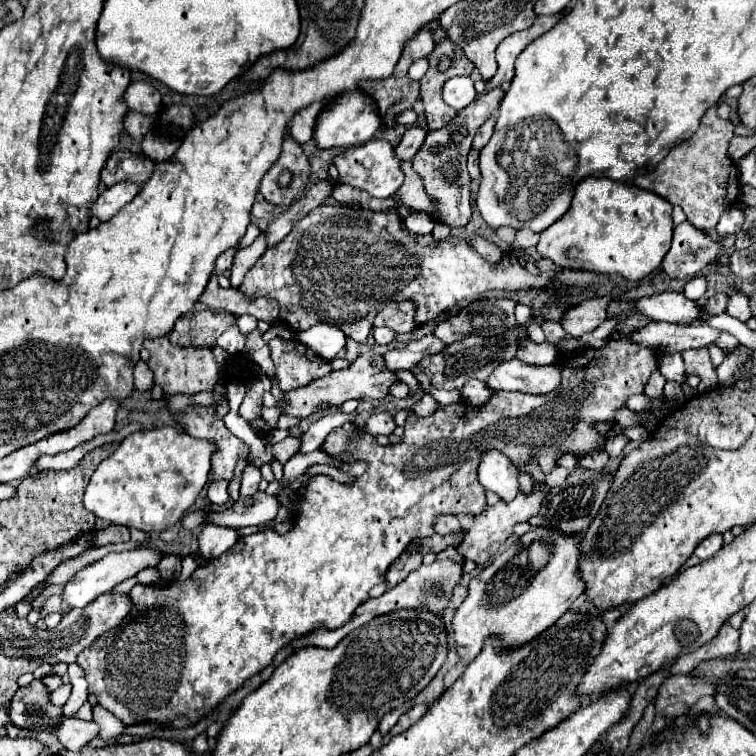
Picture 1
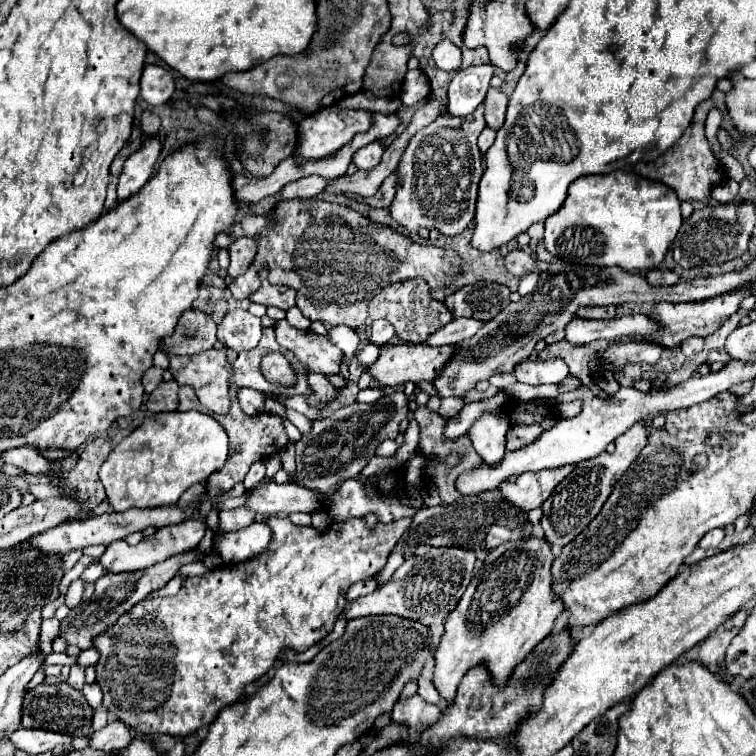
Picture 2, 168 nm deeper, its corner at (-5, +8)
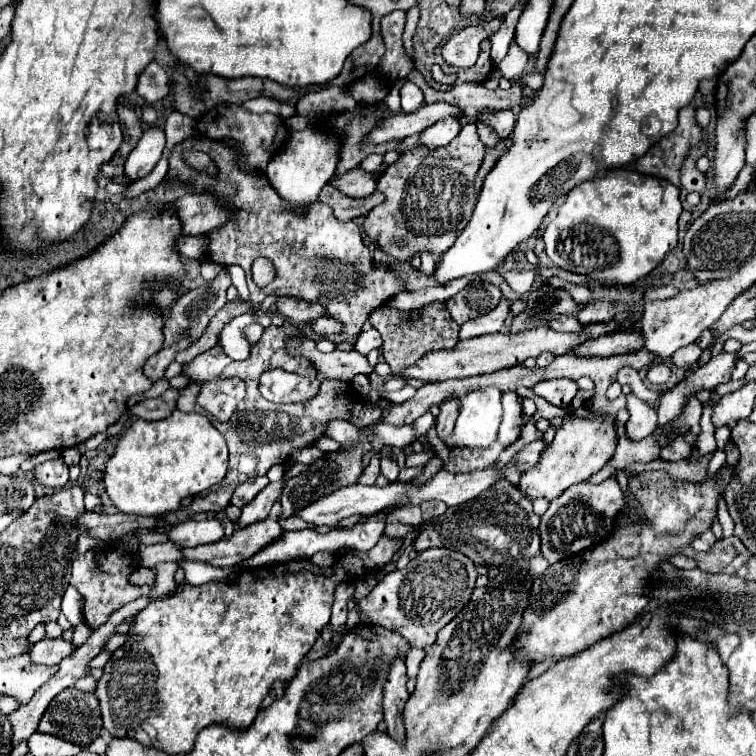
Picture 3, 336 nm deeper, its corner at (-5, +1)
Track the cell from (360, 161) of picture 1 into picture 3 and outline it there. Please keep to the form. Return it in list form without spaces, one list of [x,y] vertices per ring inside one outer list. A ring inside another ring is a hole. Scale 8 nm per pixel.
[[[368,155],[362,161],[362,169],[368,171],[368,173],[378,173],[382,169],[382,163],[384,163],[384,157],[382,155]]]

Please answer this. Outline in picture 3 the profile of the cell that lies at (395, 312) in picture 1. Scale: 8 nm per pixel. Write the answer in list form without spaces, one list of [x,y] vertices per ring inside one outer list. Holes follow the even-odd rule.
[[[434,301],[422,309],[398,311],[398,309],[378,309],[370,315],[370,323],[382,335],[382,355],[390,365],[392,375],[402,375],[402,371],[414,365],[420,357],[430,351],[452,349],[458,343],[460,325],[450,317],[446,303]]]

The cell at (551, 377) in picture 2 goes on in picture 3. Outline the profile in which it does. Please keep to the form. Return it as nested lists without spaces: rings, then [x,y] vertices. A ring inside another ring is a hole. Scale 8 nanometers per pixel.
[[[560,379],[560,381],[542,381],[540,385],[534,385],[532,391],[540,397],[544,397],[548,403],[566,409],[568,413],[572,413],[572,399],[576,397],[578,385],[572,379]]]

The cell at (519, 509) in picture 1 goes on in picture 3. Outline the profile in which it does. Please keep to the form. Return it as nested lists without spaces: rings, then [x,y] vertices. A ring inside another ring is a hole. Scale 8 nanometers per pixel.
[[[588,409],[588,413],[590,413],[588,419],[564,419],[562,427],[556,431],[552,445],[542,453],[540,461],[532,467],[532,471],[522,475],[518,487],[522,493],[528,493],[530,499],[546,497],[548,501],[552,501],[568,487],[586,481],[608,459],[612,459],[618,443],[616,417],[596,409]]]

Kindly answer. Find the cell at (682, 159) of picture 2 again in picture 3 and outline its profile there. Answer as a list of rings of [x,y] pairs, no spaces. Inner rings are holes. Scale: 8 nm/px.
[[[686,105],[684,109],[680,109],[678,119],[680,119],[678,127],[670,135],[662,137],[636,163],[636,169],[640,173],[668,179],[676,187],[680,187],[678,173],[680,173],[682,161],[684,161],[688,149],[700,141],[700,133],[702,133],[702,129],[696,125],[692,105]]]

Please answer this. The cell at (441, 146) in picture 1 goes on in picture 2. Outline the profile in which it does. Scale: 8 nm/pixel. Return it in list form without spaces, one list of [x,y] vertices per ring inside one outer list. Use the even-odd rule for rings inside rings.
[[[484,104],[464,118],[440,116],[410,140],[400,164],[400,184],[390,206],[392,218],[416,232],[420,228],[438,228],[446,236],[460,234],[474,218],[478,182],[482,178],[482,158],[476,146],[478,134],[484,130]]]

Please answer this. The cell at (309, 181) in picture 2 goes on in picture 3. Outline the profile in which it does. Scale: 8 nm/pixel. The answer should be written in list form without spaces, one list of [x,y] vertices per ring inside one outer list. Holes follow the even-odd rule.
[[[354,167],[342,177],[332,181],[344,195],[348,197],[368,197],[376,191],[376,179],[372,173],[364,171],[362,167]]]

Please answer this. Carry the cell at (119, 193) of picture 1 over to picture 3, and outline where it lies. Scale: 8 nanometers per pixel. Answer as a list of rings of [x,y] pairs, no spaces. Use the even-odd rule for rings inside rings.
[[[146,127],[138,145],[128,155],[128,161],[124,165],[124,175],[132,181],[144,179],[160,161],[162,151],[166,145],[164,131],[160,127]]]

